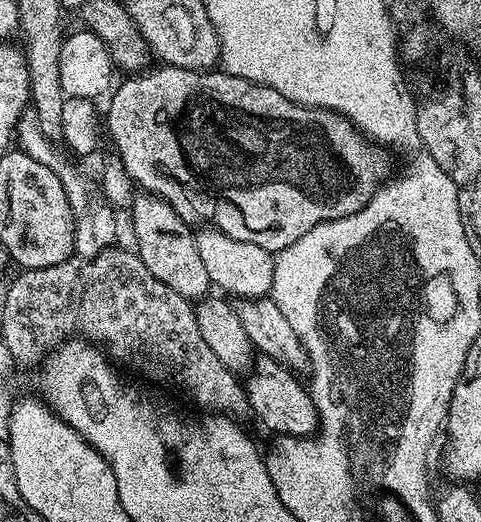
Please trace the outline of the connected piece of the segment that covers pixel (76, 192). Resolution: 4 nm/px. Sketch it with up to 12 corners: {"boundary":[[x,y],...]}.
{"boundary":[[26,112],[21,151],[62,182],[75,218],[75,255],[117,243],[115,209]]}

